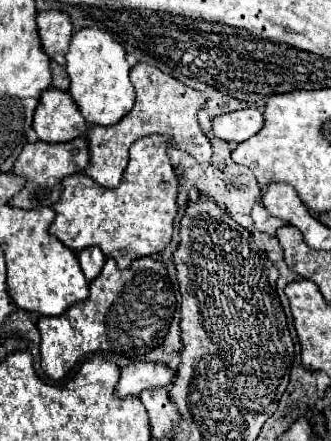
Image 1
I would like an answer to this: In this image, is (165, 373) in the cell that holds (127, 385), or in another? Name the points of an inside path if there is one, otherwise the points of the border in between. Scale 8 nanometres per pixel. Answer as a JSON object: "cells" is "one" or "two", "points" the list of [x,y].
{"cells":"one","points":[[146,374]]}

